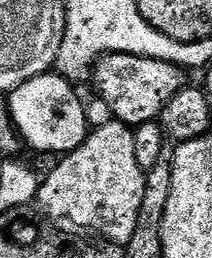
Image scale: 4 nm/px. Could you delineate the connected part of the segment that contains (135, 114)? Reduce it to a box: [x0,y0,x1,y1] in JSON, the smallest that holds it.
[92,55,187,129]

